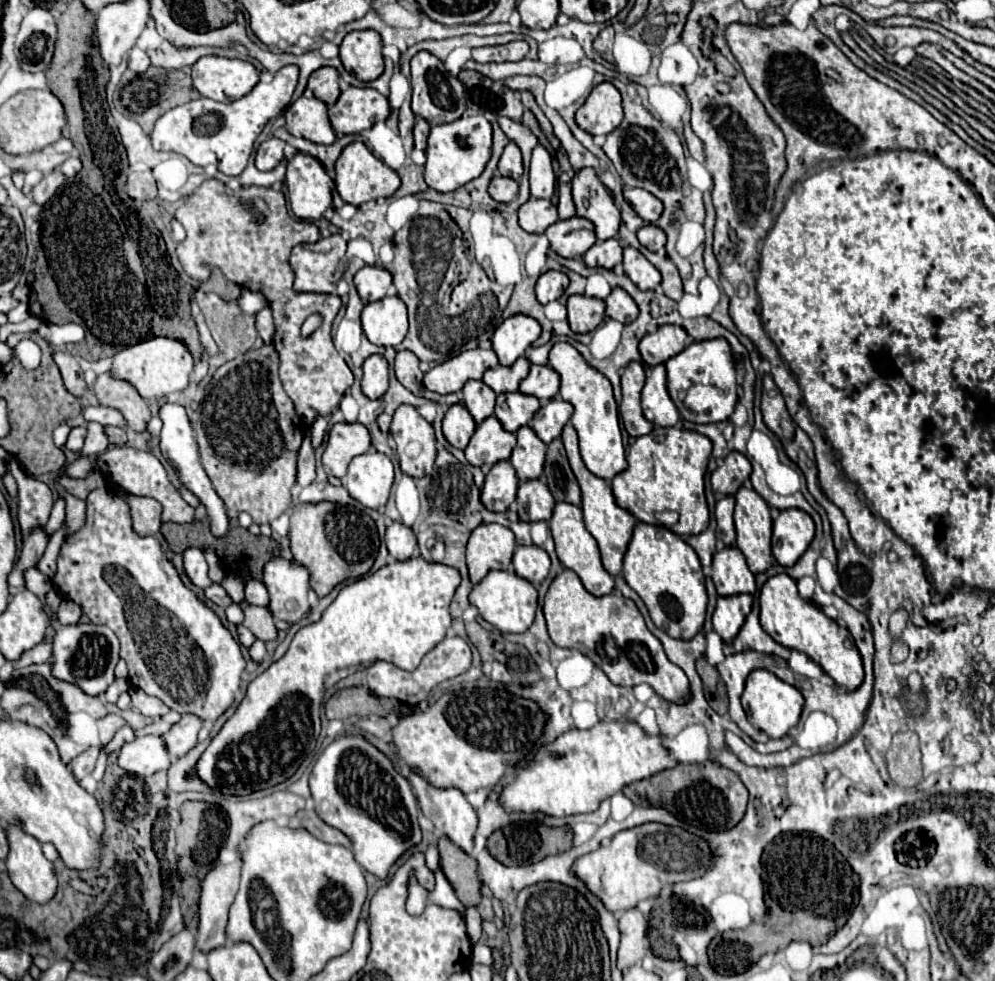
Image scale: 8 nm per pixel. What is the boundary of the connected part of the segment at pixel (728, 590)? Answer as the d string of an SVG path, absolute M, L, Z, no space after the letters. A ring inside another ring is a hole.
M725 547L713 557L713 583L721 597L757 591L755 575L749 571L743 553L737 547Z

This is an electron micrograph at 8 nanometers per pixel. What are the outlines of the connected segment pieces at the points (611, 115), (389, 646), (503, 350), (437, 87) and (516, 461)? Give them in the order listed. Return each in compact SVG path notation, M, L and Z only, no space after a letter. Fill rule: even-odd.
M611 83L597 85L575 113L577 125L589 135L607 135L623 121L621 93Z
M411 557L409 561L393 561L381 567L377 573L345 585L337 599L325 609L323 617L317 623L301 627L287 653L249 683L245 699L235 709L233 717L229 717L221 731L211 739L209 747L193 765L193 773L189 771L185 779L193 777L221 795L241 797L287 781L299 769L303 759L315 749L321 729L319 711L325 689L351 675L355 669L359 669L357 665L375 661L387 661L399 669L413 671L421 663L423 655L431 651L451 627L449 605L459 581L461 575L457 569L441 563L427 563L423 557Z
M525 315L505 319L491 337L493 351L501 365L513 365L525 355L525 349L541 335L541 325Z
M419 51L411 59L411 87L413 87L413 101L411 101L413 113L427 119L431 125L451 123L459 119L463 111L467 109L467 97L465 97L463 83L457 77L453 77L435 55L427 51Z
M529 425L517 431L517 447L513 449L513 455L509 461L519 481L531 481L541 477L545 451L547 451L547 445L533 433Z

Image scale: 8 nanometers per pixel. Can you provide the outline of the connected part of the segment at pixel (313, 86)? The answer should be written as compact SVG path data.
M321 67L309 77L307 85L317 99L321 99L327 105L335 105L339 99L339 73L335 67Z

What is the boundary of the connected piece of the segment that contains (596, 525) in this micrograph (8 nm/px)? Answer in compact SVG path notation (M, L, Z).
M571 423L565 425L563 429L563 435L561 435L561 441L565 445L565 451L567 451L567 459L569 459L569 465L577 477L577 483L581 487L581 511L583 511L583 521L585 521L585 527L587 531L595 537L597 545L599 545L599 551L601 551L601 561L603 561L603 567L609 575L619 575L621 573L621 565L623 565L623 555L627 551L627 545L631 541L631 535L633 535L633 527L635 527L635 517L621 509L617 503L615 503L615 497L611 493L611 487L605 479L601 477L595 477L583 463L583 459L579 457L579 445L577 445L577 433L573 429Z

